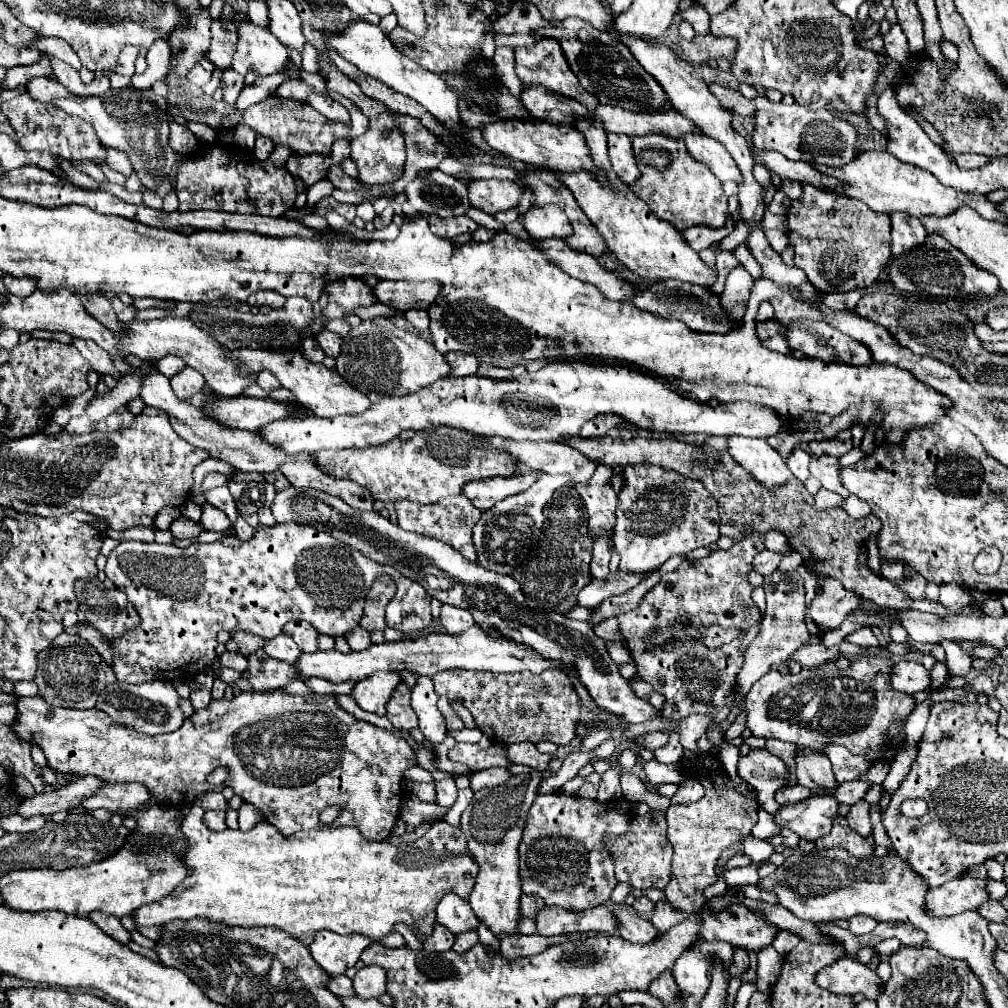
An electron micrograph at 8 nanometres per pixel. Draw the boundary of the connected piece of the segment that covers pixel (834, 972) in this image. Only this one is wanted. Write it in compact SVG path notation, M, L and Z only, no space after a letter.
M844 957L834 965L824 967L816 975L816 983L822 989L828 989L838 995L856 995L862 993L868 999L876 999L882 991L882 979L864 963Z

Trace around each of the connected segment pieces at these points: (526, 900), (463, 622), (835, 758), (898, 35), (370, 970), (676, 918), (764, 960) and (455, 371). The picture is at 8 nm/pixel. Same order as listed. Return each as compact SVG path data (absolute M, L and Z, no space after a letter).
M522 895L522 899L520 899L520 903L522 903L522 913L524 913L524 917L534 917L536 915L536 911L540 909L540 907L544 907L544 901L542 899L538 899L536 895L532 897L532 895Z
M442 605L440 611L440 619L442 619L442 627L448 633L460 633L460 631L468 631L468 627L474 627L474 619L468 611L452 607L452 605Z
M836 743L824 747L824 753L830 759L834 775L840 783L842 781L854 781L868 769L868 763L864 761L864 757L852 755L846 747L840 747Z
M892 25L892 29L888 31L888 35L883 37L884 49L886 49L886 55L898 63L906 61L910 51L908 51L908 41L906 41L906 35L902 31L900 25Z
M378 965L358 969L354 977L354 991L362 999L380 997L382 993L386 993L386 971Z
M660 899L654 907L654 913L652 913L652 923L654 927L664 933L668 931L670 927L674 927L676 923L682 923L686 921L688 915L684 915L684 911L676 911L676 907L672 907L672 903L668 903L668 899Z
M772 945L764 947L764 951L758 953L758 967L756 967L758 991L766 995L772 991L774 981L780 975L780 967L782 967L782 955Z
M450 351L444 355L448 359L448 365L452 371L448 371L448 377L462 377L462 375L472 375L476 373L480 361L474 355L466 355L460 351Z

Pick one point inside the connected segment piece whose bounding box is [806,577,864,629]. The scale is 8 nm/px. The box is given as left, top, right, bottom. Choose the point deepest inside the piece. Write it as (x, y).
(831, 607)

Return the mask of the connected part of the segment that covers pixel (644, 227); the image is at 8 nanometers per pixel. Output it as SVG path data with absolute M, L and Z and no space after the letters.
M578 117L576 129L584 133L586 143L592 151L594 167L608 173L612 189L604 189L600 183L596 183L596 177L590 171L576 171L576 173L558 173L558 177L564 181L564 185L574 193L574 199L578 201L580 209L586 213L586 217L592 221L592 225L598 229L600 235L604 235L604 241L628 271L632 271L638 277L644 279L678 279L688 281L700 287L712 287L718 279L718 271L714 267L708 267L700 255L688 245L682 231L672 227L672 223L656 219L652 215L652 209L632 193L628 185L624 185L618 175L612 171L608 161L608 149L606 149L606 131L600 123Z

